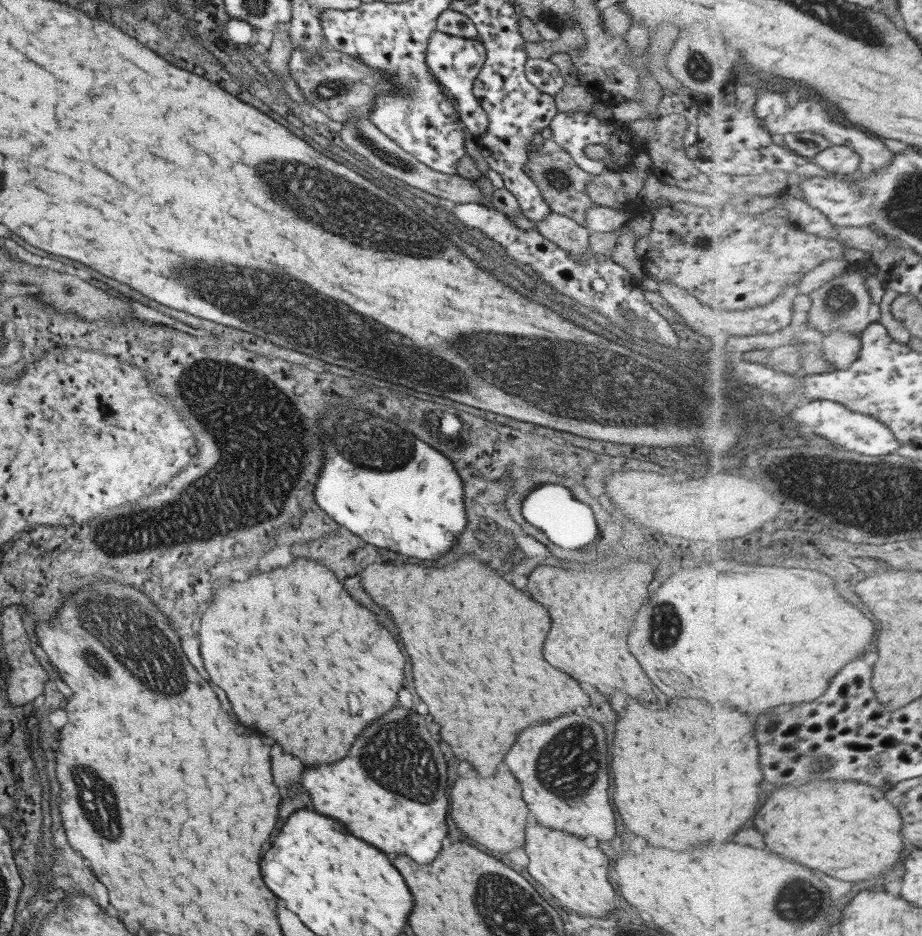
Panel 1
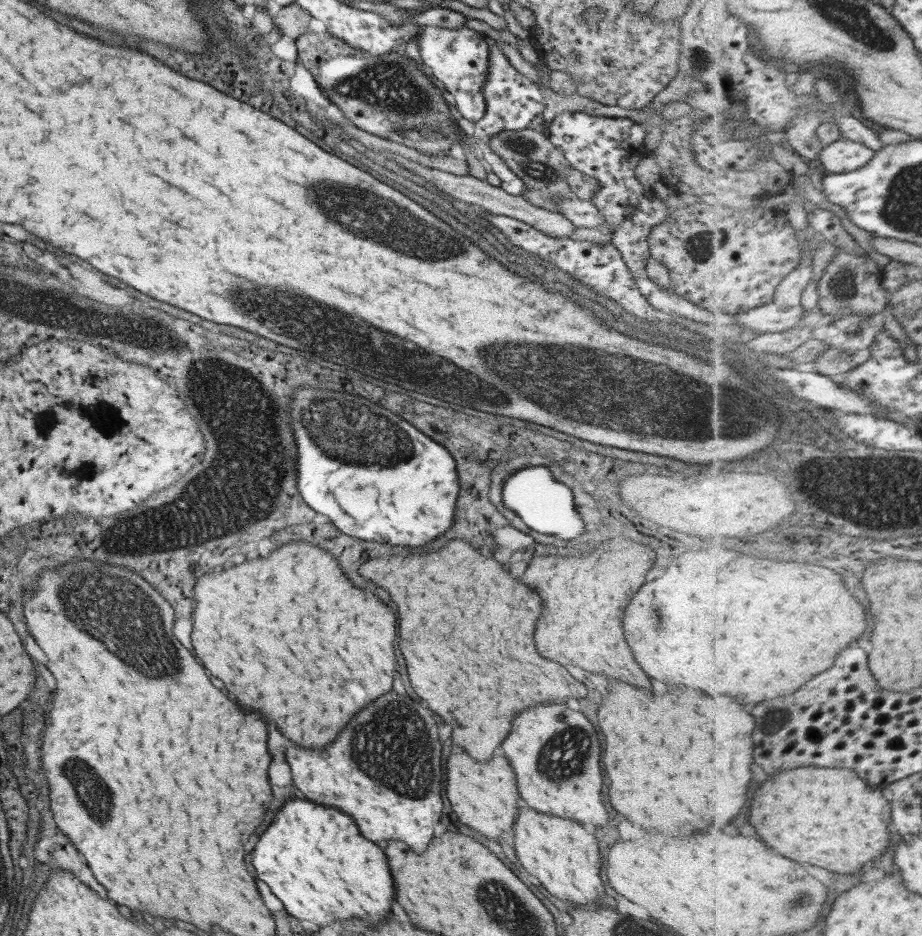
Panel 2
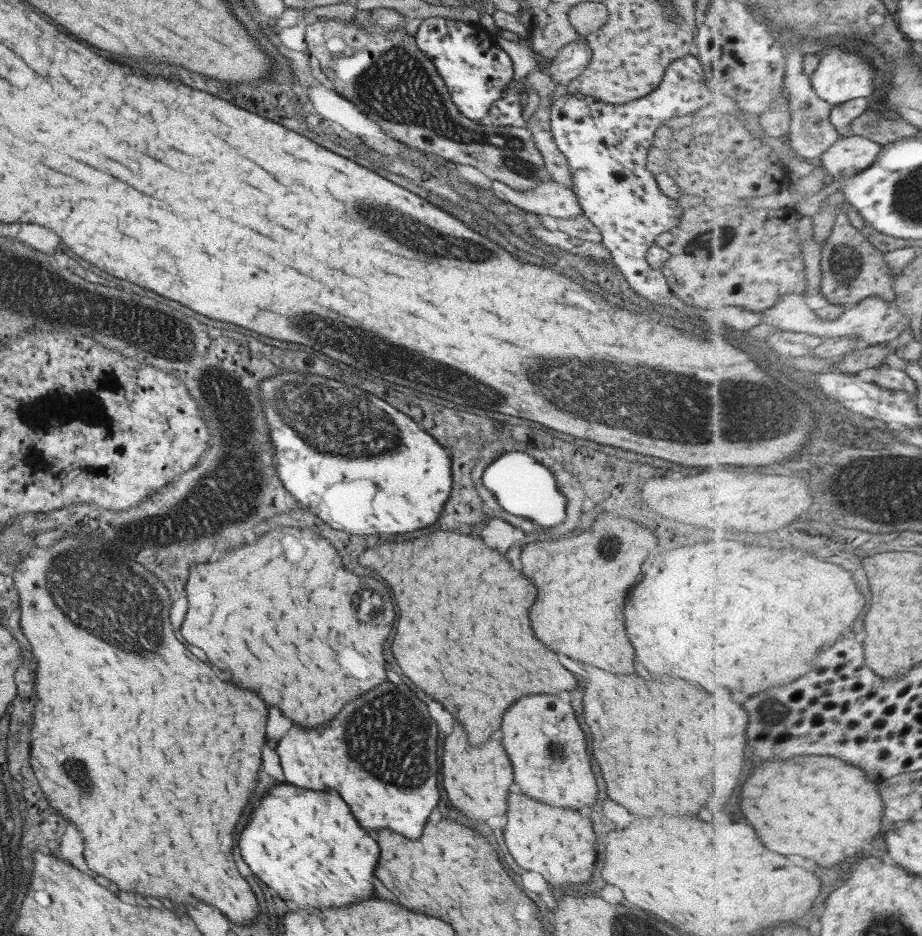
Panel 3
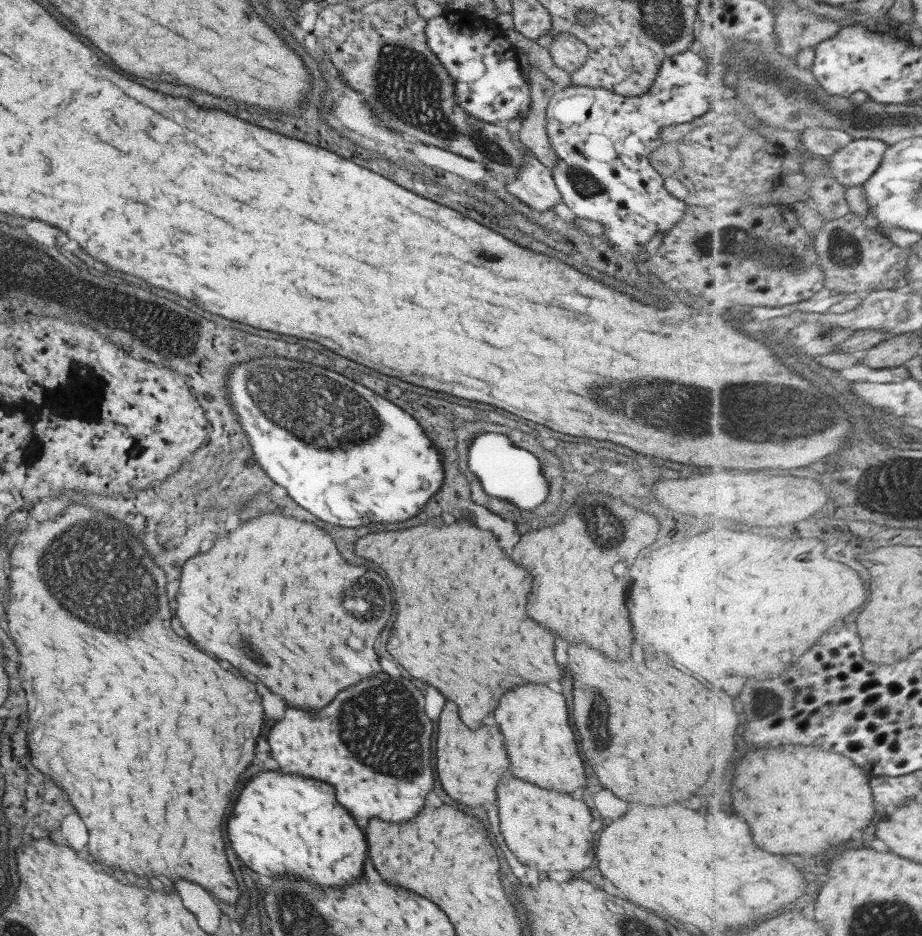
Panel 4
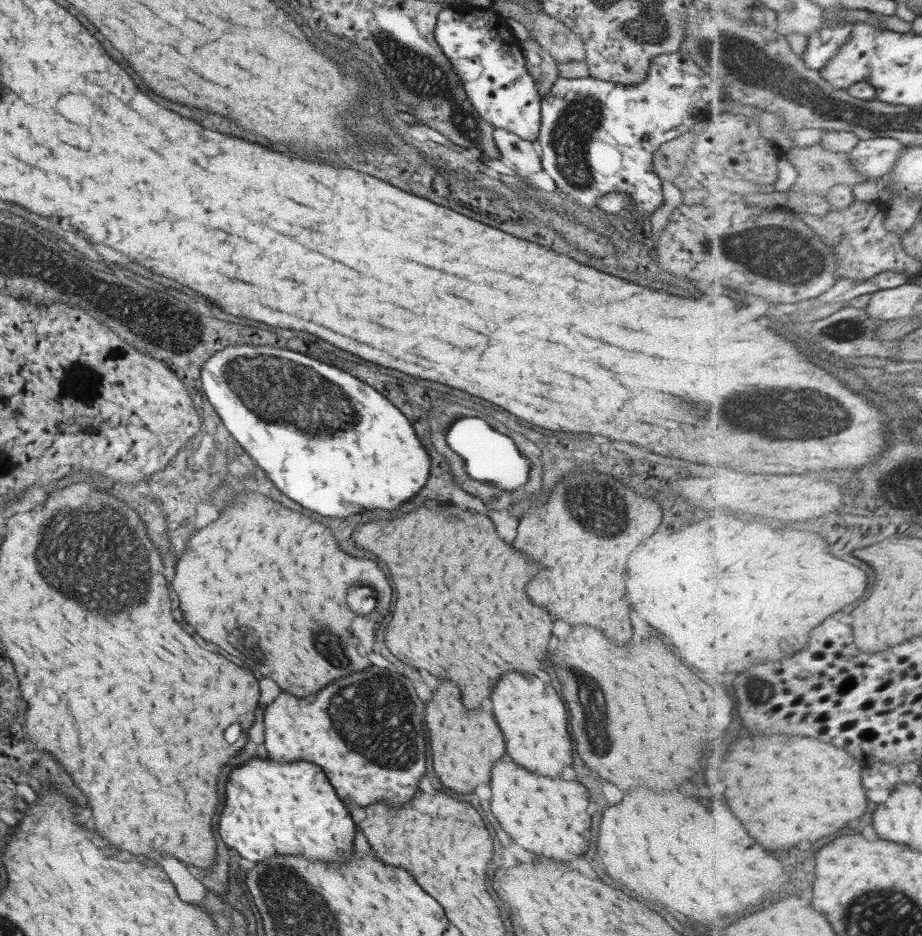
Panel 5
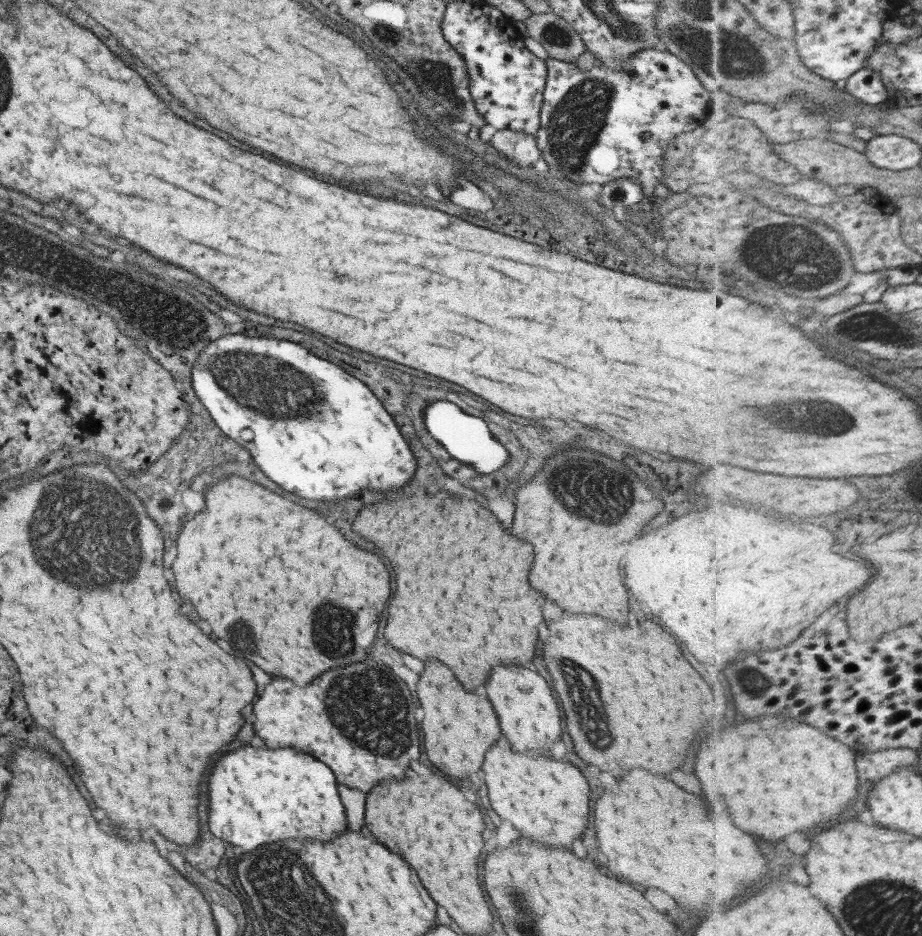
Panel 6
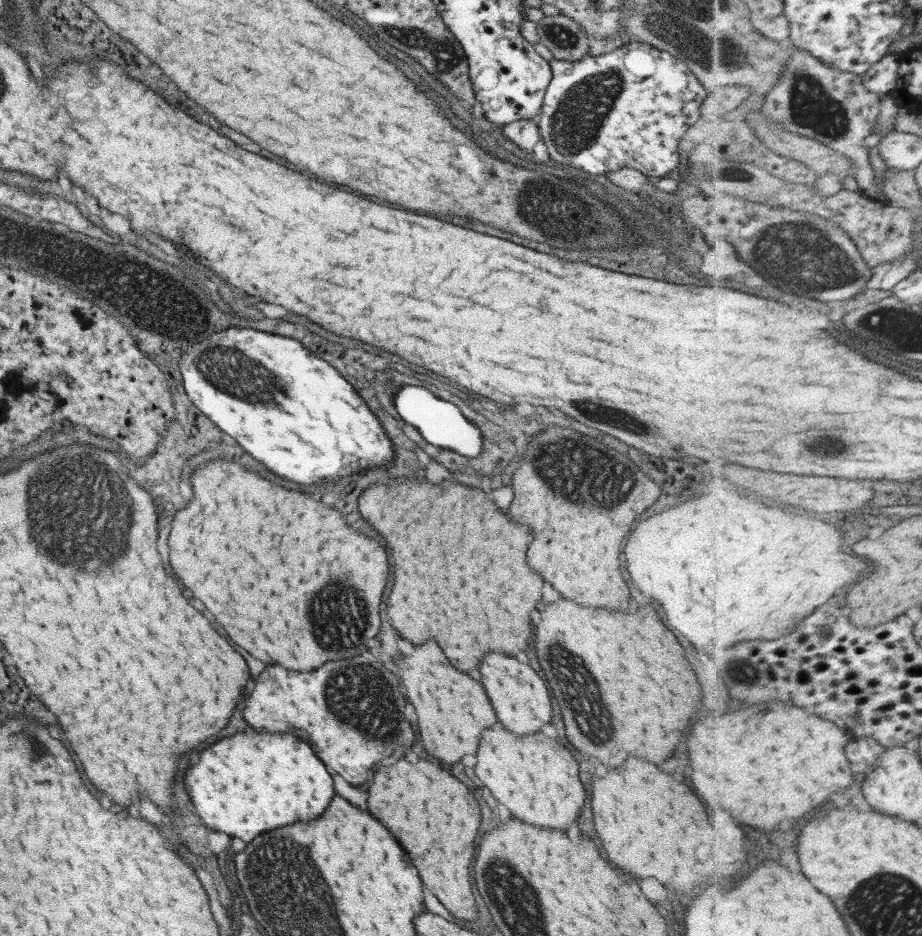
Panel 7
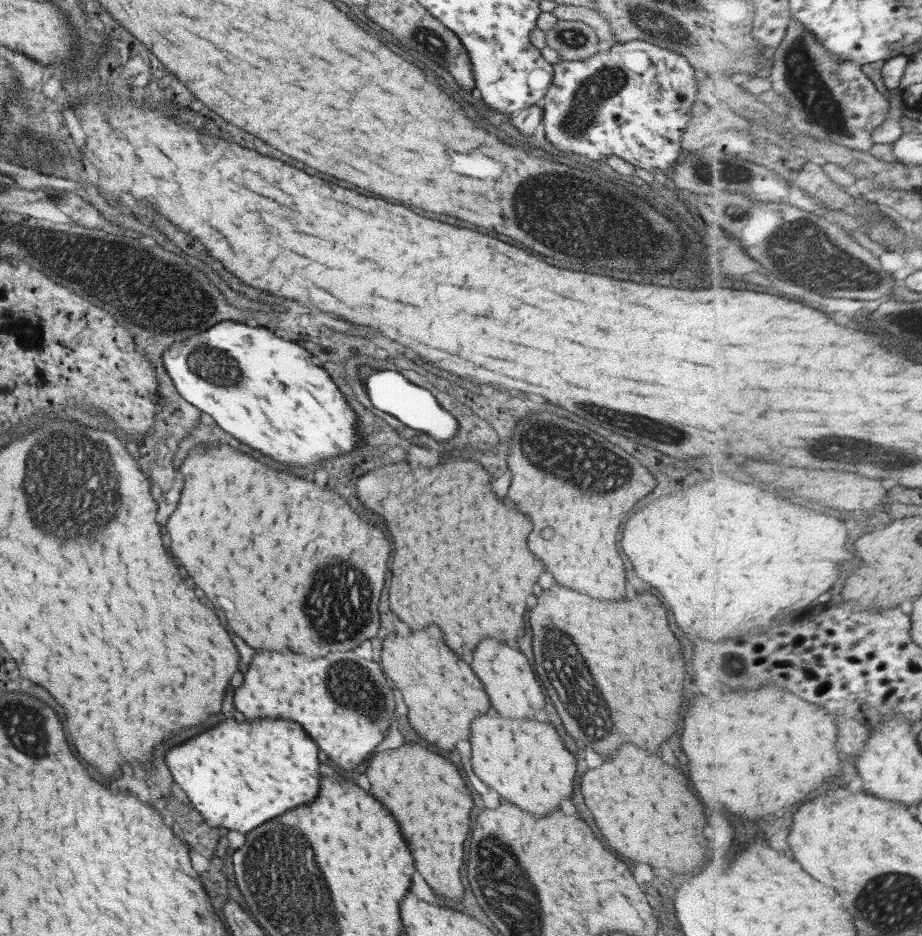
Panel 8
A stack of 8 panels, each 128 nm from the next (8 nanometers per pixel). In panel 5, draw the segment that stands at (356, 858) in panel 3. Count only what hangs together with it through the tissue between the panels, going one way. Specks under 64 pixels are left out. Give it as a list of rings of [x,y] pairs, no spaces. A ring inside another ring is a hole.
[[[253,758],[231,770],[225,782],[225,800],[223,812],[219,814],[219,828],[219,838],[223,840],[223,844],[231,846],[241,858],[247,858],[251,862],[261,862],[265,858],[271,858],[273,854],[294,854],[307,860],[341,862],[349,858],[353,850],[352,842],[356,831],[347,806],[339,800],[321,767],[304,760],[281,764],[269,762],[267,758]]]

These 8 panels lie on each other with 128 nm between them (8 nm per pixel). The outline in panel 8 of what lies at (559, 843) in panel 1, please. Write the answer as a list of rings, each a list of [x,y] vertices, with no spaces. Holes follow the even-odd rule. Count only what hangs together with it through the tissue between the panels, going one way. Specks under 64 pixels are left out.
[[[489,708],[483,716],[475,718],[471,722],[471,768],[475,776],[493,788],[501,798],[515,804],[517,808],[535,814],[545,816],[553,812],[563,800],[573,796],[573,774],[575,774],[575,760],[573,756],[563,748],[559,736],[555,734],[551,724],[535,722],[535,720],[507,720],[501,718],[493,708]]]

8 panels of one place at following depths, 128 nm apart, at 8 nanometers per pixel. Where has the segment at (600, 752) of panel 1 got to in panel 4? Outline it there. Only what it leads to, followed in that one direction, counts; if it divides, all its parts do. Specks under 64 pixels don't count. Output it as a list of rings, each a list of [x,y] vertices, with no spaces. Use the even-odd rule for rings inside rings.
[[[525,684],[505,692],[493,712],[493,720],[503,734],[511,774],[539,788],[571,794],[585,784],[577,742],[569,728],[567,704],[561,694],[541,684]]]

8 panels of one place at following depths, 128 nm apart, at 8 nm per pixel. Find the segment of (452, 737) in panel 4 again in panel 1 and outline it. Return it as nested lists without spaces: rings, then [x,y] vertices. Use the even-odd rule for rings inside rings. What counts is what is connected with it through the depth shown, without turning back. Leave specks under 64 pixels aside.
[[[469,770],[463,778],[453,782],[449,800],[451,818],[457,830],[461,830],[461,834],[469,836],[473,842],[499,854],[507,854],[513,848],[524,846],[527,808],[521,800],[519,784],[509,772],[495,772],[491,778],[481,778]]]

